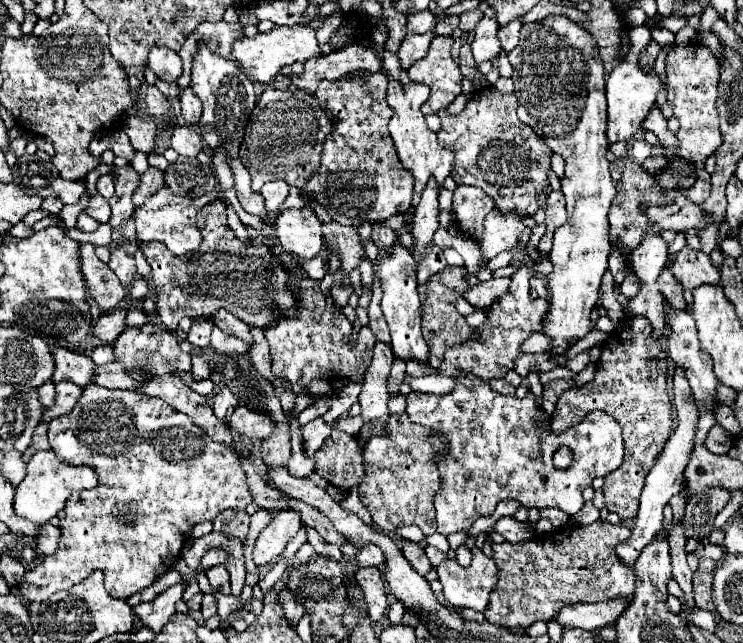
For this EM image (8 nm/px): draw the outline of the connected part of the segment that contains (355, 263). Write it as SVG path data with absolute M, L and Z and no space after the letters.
M330 222L322 228L324 238L328 238L328 242L334 242L334 254L342 256L342 270L350 272L354 268L360 266L362 262L362 248L358 244L358 232L354 226L342 226L338 222Z

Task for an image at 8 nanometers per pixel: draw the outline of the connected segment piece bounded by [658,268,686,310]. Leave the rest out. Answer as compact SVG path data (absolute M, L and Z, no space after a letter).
M664 268L664 272L660 272L658 286L660 286L664 300L668 300L668 304L672 304L672 308L676 308L676 310L684 308L686 302L682 296L682 286L676 282L676 278L672 274L668 274L668 268Z

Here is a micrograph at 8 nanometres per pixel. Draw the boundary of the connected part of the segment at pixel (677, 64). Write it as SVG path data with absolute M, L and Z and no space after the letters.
M702 44L676 46L666 58L668 74L668 104L674 110L674 116L680 120L678 130L678 154L698 162L706 160L722 144L722 134L718 128L718 110L716 110L716 88L718 88L718 62L712 56L710 48Z

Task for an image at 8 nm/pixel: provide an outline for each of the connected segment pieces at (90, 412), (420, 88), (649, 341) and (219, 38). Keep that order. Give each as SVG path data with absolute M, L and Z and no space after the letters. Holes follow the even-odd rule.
M94 384L84 388L70 414L50 420L48 442L60 462L94 468L98 474L98 486L68 498L64 508L66 516L60 520L60 548L52 556L44 556L42 564L22 576L18 584L22 596L30 602L44 602L54 592L80 584L92 570L102 570L106 590L118 600L148 588L162 574L172 570L180 558L182 546L190 538L188 532L198 522L214 520L226 508L244 510L252 502L246 475L240 468L240 456L250 458L250 452L244 450L238 440L240 438L236 438L238 452L212 442L202 428L188 420L188 416L160 398L134 390L110 390Z
M390 78L388 96L386 96L388 104L394 110L394 116L388 124L388 130L390 130L390 136L396 144L396 152L398 152L398 158L400 158L404 170L408 170L414 176L414 192L418 192L418 194L422 194L422 190L430 178L434 178L438 188L442 188L444 180L450 176L452 160L454 160L452 152L438 144L436 132L432 132L424 122L424 114L422 114L420 106L428 100L428 94L430 94L430 88L426 84L404 86L404 84Z
M624 318L608 340L602 344L600 360L596 362L596 376L582 388L566 390L556 404L552 414L552 430L556 434L570 428L570 402L574 414L586 416L592 410L608 412L620 426L624 436L624 446L628 446L628 456L624 464L604 477L602 487L606 500L605 508L616 512L620 520L634 518L638 512L638 500L644 486L644 480L660 456L664 444L672 434L672 404L666 392L666 376L658 362L662 346L652 336L652 324L646 318ZM572 392L572 400L570 400Z
M204 22L200 24L192 34L188 34L188 40L184 40L182 48L180 48L180 58L184 62L184 72L180 76L180 80L176 82L180 92L184 88L190 86L190 70L192 70L192 60L196 54L196 48L200 42L208 44L208 48L222 56L222 58L230 58L230 50L234 40L240 40L242 34L242 24L226 24L226 22Z

